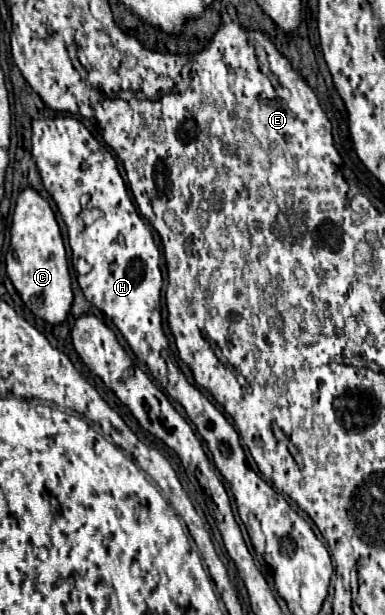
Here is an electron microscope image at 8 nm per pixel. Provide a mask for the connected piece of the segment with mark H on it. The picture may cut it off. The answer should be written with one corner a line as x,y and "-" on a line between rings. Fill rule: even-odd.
62,116
62,118
48,118
48,120
34,120
32,122
32,156
36,158
44,188
54,198
66,228
68,228
68,242
72,248
72,264
78,274
78,284
84,296
104,314
108,316
114,326
122,332
126,342
130,344
132,352
140,362
148,366
152,376
162,384
168,386
166,378
166,362
162,358
162,350
168,348
168,336
162,326
162,272
160,272
160,252
150,232
146,220
138,214
128,188
116,168
116,160
108,150
104,150
98,140
88,132
88,128
78,122
76,118
-
102,152
102,160
92,162
92,154
-
118,236
124,236
124,244
118,244

